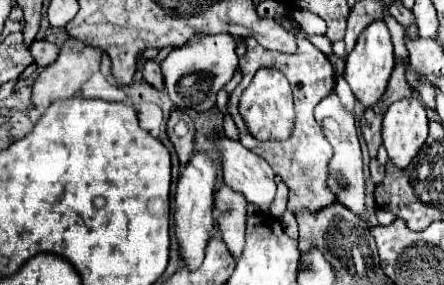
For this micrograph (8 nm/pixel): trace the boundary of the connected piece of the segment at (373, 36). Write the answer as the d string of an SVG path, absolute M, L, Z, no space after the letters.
M375 20L375 22L371 22L359 34L353 52L345 60L345 76L343 78L351 86L353 94L357 96L357 100L361 100L369 108L385 92L385 86L389 82L389 76L391 76L393 66L395 66L395 54L393 54L393 42L391 42L389 28L387 28L385 20Z

